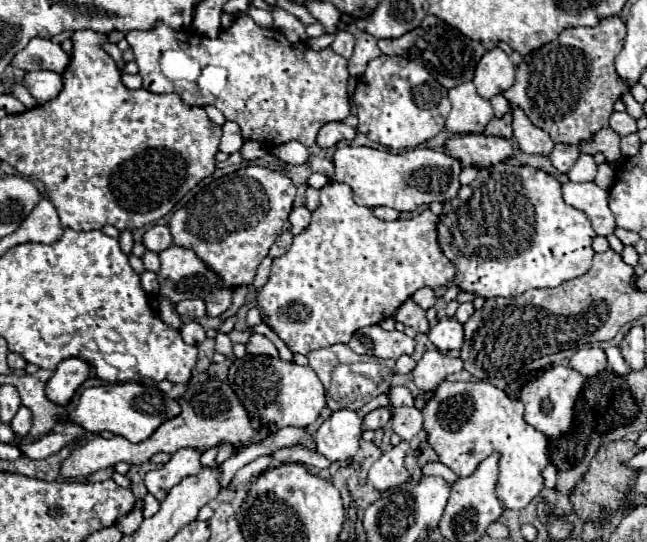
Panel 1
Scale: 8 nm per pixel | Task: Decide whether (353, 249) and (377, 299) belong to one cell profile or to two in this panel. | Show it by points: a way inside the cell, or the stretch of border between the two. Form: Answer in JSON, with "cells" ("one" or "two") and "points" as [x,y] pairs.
{"cells":"one","points":[[361,276]]}

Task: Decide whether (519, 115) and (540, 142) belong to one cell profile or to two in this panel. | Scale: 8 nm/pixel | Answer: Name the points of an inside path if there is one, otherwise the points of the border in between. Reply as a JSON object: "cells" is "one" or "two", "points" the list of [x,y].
{"cells":"one","points":[[532,130]]}

